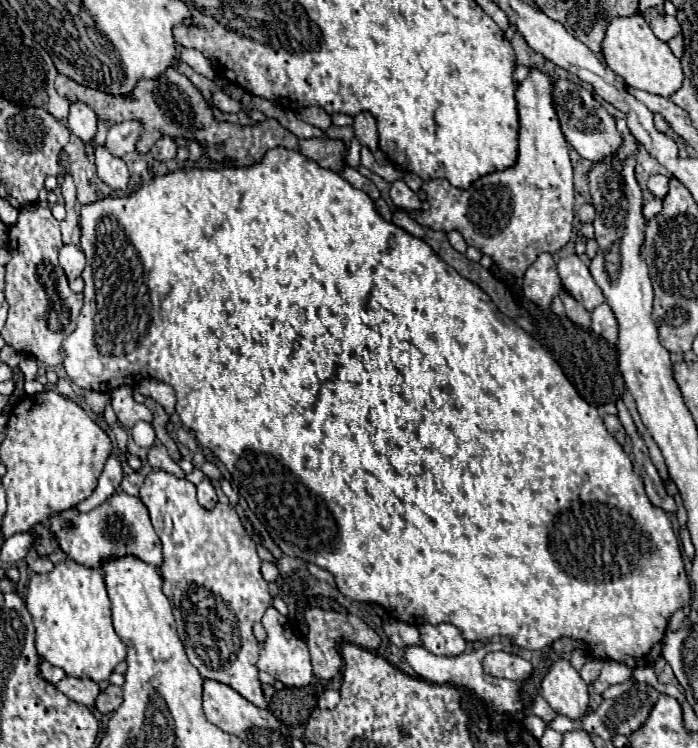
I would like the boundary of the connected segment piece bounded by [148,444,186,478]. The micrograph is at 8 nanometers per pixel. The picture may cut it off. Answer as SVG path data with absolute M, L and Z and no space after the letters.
M154 444L150 446L148 450L148 462L154 470L164 470L164 472L170 472L178 478L184 478L186 474L182 472L182 468L168 456L168 450L162 446L162 444Z

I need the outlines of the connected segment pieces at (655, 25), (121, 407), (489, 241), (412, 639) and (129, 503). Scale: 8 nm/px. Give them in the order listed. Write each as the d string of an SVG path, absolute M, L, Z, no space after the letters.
M658 16L658 18L652 18L650 20L650 28L654 30L654 34L660 38L660 40L664 40L664 42L668 42L670 38L674 38L676 34L680 34L680 24L678 24L678 20L674 18L674 16Z
M120 386L120 388L110 392L112 408L114 408L120 424L126 428L132 428L140 420L152 422L152 412L144 404L134 402L134 398L132 398L134 390L136 388L132 388L132 386Z
M532 68L528 78L520 84L516 92L518 114L520 114L520 148L518 160L512 168L504 172L492 172L476 180L468 190L454 188L448 180L428 180L424 190L428 194L428 210L410 212L410 216L432 230L458 230L468 246L478 248L484 256L490 256L494 264L516 278L524 276L526 268L538 258L542 252L558 252L572 236L572 220L574 220L574 182L572 182L572 164L568 158L568 144L562 136L556 110L552 106L552 82L538 68Z
M384 620L384 632L390 638L392 644L396 644L398 648L408 648L408 646L422 646L420 642L420 634L414 626L404 624L404 622L390 622Z
M114 492L104 504L96 506L90 512L68 508L50 516L50 532L54 534L58 548L68 558L86 568L100 568L108 558L124 556L136 556L154 568L160 568L162 564L162 544L152 528L148 508L140 498L126 492Z

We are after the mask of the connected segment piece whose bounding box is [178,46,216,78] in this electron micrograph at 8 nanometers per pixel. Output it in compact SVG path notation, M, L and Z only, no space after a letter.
M178 46L178 50L180 50L180 58L182 58L188 66L192 66L198 74L202 74L202 76L206 76L206 78L216 78L214 68L210 66L210 62L204 58L202 52L198 52L198 50L188 50L188 48L182 48L182 46Z

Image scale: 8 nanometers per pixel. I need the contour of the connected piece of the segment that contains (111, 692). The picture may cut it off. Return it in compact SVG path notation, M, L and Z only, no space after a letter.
M110 684L104 692L100 692L98 698L96 698L96 702L94 702L94 706L96 706L96 710L98 710L100 714L110 714L110 712L114 712L120 704L122 704L122 688L112 686L112 684Z

